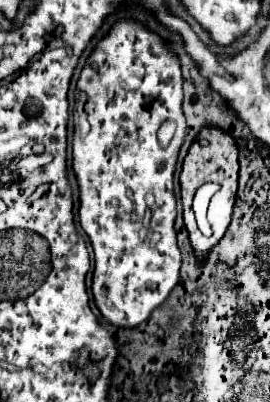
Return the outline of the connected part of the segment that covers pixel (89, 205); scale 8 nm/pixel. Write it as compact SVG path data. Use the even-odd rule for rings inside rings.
M120 19L112 31L98 43L98 47L94 49L92 57L90 57L90 69L82 71L82 77L78 81L78 89L84 91L88 95L86 101L86 117L90 123L90 131L86 135L74 135L74 157L72 157L72 167L78 179L78 187L80 187L80 225L82 229L88 233L90 241L92 241L92 249L94 249L94 277L92 277L92 295L94 295L94 303L100 309L100 313L118 327L136 327L142 321L146 321L150 317L150 313L170 295L170 291L174 289L174 285L178 283L180 277L180 249L176 245L176 231L174 231L174 219L176 219L176 197L174 197L174 169L176 169L176 161L178 161L178 153L180 147L184 143L186 137L186 119L182 115L182 73L180 73L180 63L178 59L172 55L170 47L154 33L150 33L142 23L132 21L132 19ZM172 119L176 123L176 133L170 141L168 147L160 147L158 143L158 129L164 121Z

